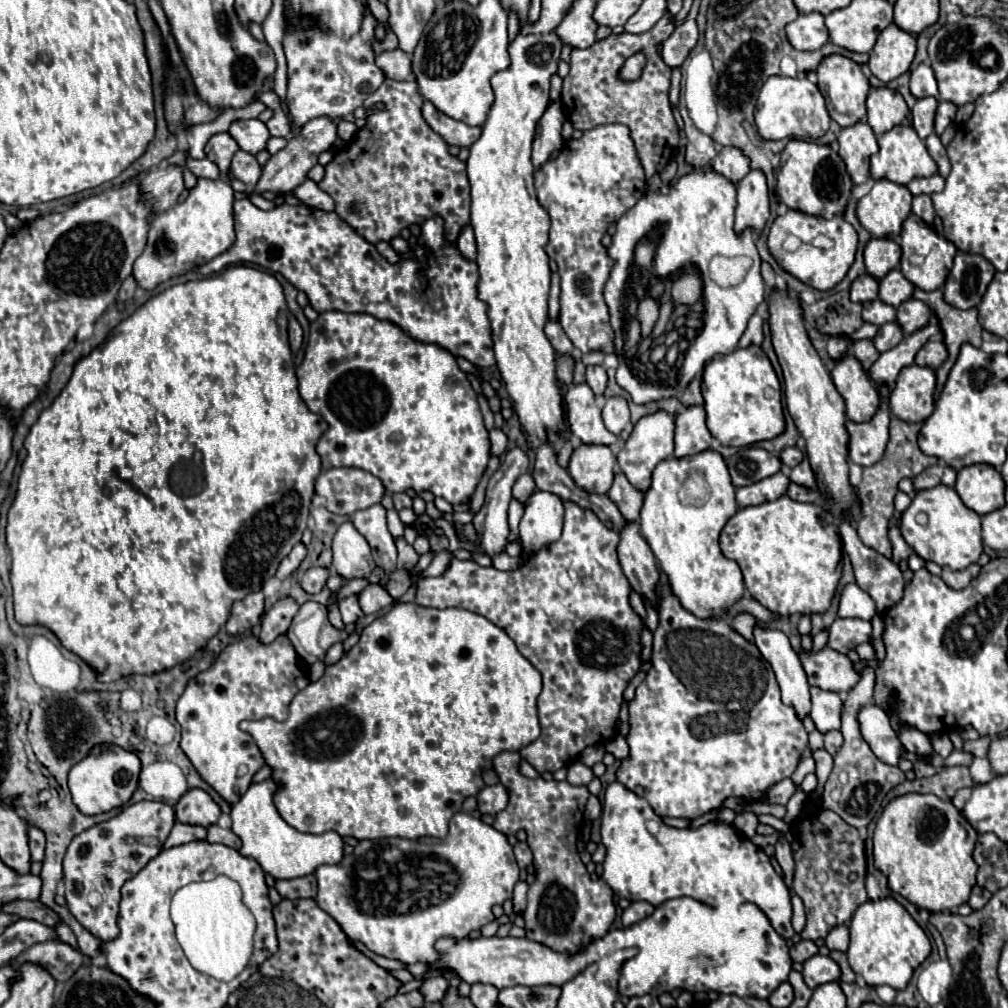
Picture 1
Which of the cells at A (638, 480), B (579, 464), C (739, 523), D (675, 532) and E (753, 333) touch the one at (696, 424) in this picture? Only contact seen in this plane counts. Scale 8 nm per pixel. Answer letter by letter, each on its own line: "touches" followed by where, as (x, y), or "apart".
A: touches (673, 434)
B: apart
C: apart
D: touches (692, 454)
E: apart

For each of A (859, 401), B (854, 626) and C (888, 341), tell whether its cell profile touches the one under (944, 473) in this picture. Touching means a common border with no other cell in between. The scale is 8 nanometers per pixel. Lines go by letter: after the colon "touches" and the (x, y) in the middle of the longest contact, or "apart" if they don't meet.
A: apart
B: apart
C: apart

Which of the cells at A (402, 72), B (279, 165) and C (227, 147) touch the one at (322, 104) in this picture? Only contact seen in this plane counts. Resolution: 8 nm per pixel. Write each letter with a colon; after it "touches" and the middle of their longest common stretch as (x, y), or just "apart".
A: touches (380, 68)
B: touches (318, 116)
C: apart

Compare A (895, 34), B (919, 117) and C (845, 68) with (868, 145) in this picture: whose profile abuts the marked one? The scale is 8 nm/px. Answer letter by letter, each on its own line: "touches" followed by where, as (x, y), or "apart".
A: apart
B: apart
C: touches (854, 123)

